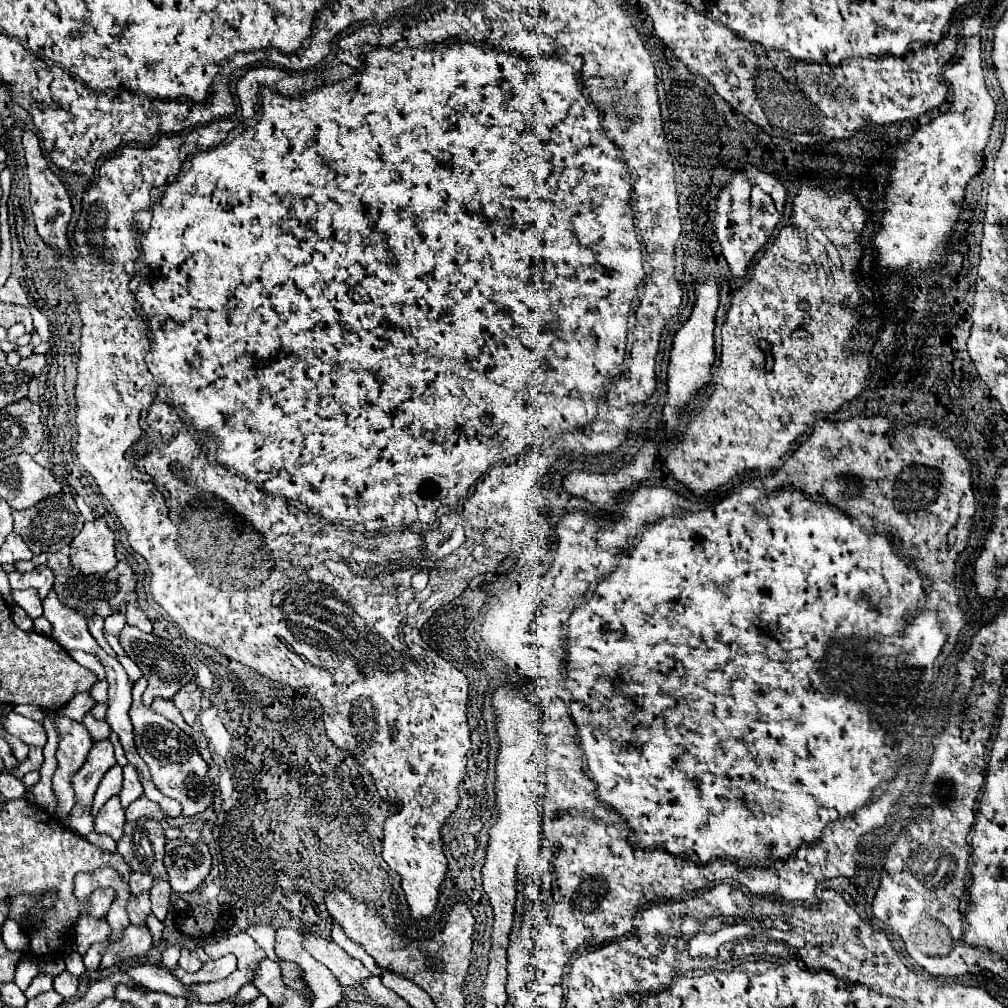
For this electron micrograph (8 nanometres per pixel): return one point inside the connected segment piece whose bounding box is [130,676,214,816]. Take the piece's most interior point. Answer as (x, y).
(178, 771)

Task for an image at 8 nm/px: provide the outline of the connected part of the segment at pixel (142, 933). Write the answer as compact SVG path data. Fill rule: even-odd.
M128 926L124 932L124 938L120 938L116 944L110 944L102 955L101 969L116 964L122 964L130 958L148 956L148 950L152 948L152 936L146 926Z

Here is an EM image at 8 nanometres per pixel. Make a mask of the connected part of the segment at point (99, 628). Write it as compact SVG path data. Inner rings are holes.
M90 616L90 618L88 618L88 626L90 626L90 634L94 636L94 640L98 642L100 647L109 655L116 657L117 655L115 655L106 638L104 638L104 618L100 618L100 616L94 618L94 616Z

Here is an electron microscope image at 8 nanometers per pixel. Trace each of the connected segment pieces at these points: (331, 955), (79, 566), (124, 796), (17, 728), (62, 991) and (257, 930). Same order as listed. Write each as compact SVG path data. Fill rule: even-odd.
M304 934L304 946L318 962L322 962L338 978L338 982L344 988L360 988L362 982L372 976L360 960L350 958L338 944L330 940Z
M104 518L86 522L70 544L70 562L80 574L104 574L116 566L114 534Z
M132 764L123 767L122 789L118 796L120 796L122 808L128 808L134 800L138 800L142 796L142 784L140 784L138 774L136 774L136 770L134 770Z
M10 712L6 716L2 728L8 734L20 738L26 744L34 744L34 746L40 746L40 748L46 744L46 730L44 730L44 726L40 722L24 718L24 716L16 714L16 712Z
M62 972L54 978L54 990L64 998L64 1000L70 1000L74 994L76 994L76 988L78 988L78 978L72 976L70 972Z
M256 924L256 926L250 926L246 932L248 932L256 942L258 942L258 946L268 954L270 960L274 960L274 962L280 964L282 958L274 952L274 944L276 944L276 940L274 940L274 928L272 928L272 926Z

